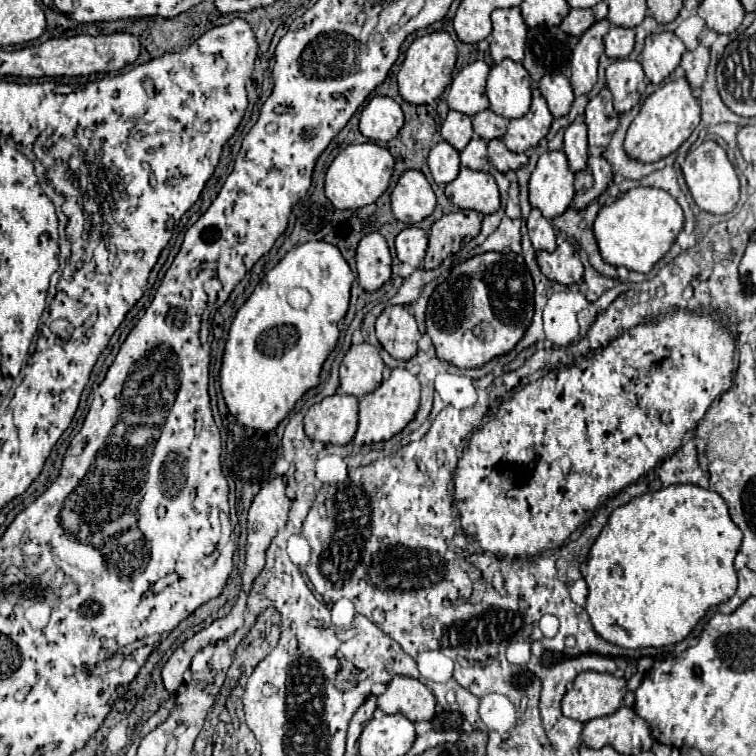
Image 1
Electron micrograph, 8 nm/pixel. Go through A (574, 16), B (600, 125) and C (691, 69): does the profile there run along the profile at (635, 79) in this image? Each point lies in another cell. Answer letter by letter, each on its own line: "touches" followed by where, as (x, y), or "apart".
A: apart
B: touches (612, 100)
C: apart

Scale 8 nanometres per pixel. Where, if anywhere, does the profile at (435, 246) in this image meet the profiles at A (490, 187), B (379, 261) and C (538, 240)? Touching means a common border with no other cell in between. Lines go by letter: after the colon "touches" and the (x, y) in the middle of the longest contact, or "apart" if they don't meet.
A: touches (470, 210)
B: apart
C: apart

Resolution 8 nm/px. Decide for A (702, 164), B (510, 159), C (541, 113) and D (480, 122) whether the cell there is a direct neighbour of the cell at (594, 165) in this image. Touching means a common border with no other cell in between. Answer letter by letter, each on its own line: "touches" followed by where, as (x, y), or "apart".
A: apart
B: apart
C: apart
D: apart

